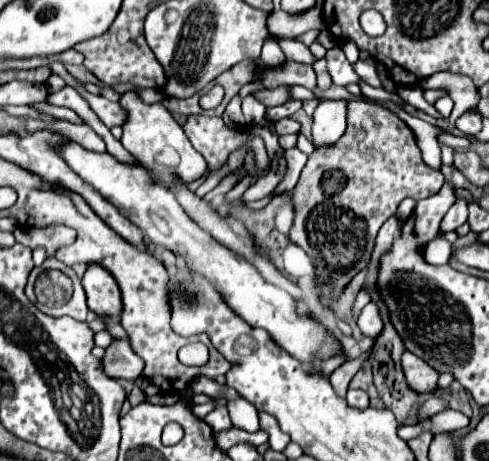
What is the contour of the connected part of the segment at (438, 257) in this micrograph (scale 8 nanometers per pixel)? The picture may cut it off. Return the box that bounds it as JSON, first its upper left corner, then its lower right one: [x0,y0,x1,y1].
[424,239,450,265]

